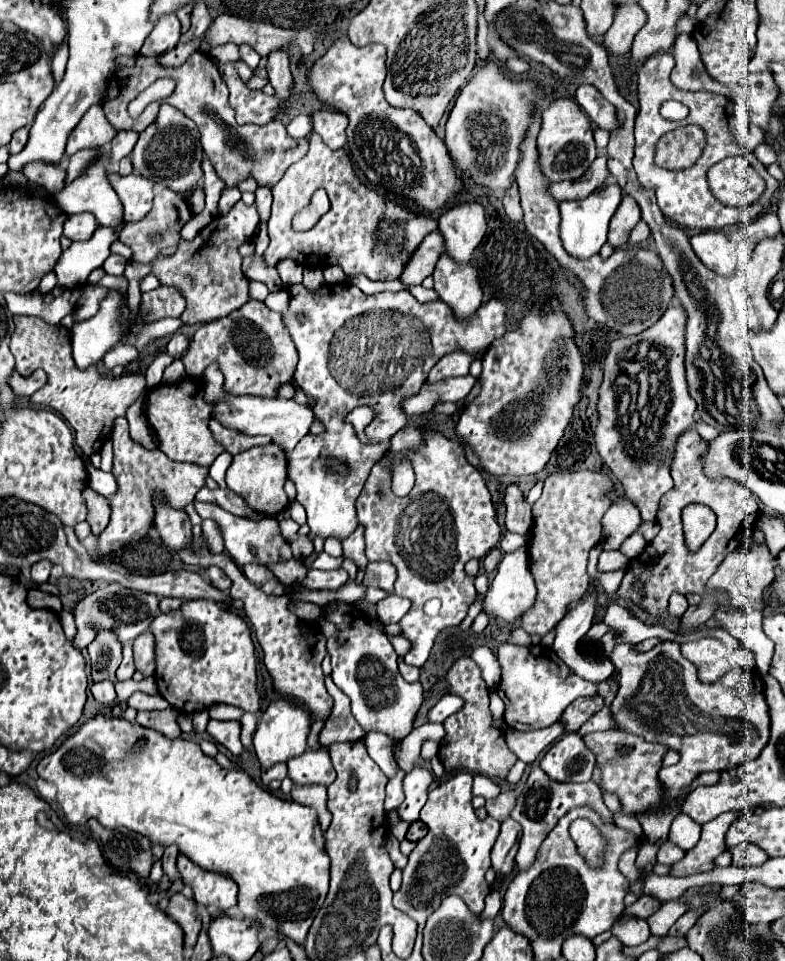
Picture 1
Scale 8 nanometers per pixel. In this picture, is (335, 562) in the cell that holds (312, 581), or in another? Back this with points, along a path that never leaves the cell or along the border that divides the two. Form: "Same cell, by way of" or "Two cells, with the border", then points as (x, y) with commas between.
Two cells, with the border (307, 570), (319, 569), (321, 571), (332, 571), (335, 569), (340, 569), (342, 566)

